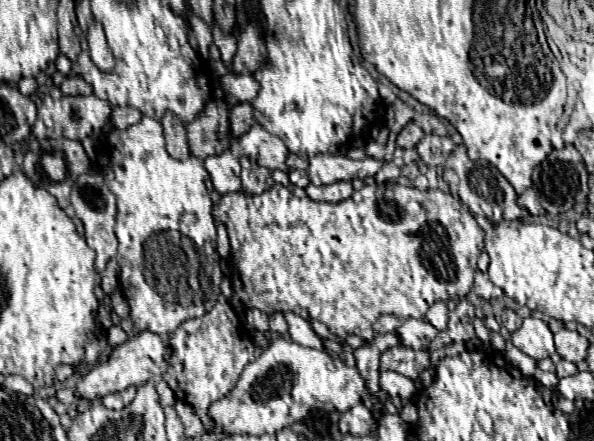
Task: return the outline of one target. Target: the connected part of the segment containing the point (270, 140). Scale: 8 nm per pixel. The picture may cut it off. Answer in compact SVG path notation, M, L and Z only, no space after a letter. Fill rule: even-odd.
M258 121L252 125L248 133L238 138L238 143L240 143L243 155L260 163L262 167L280 169L286 173L290 171L286 165L286 159L290 155L286 143L280 137L266 133L266 129Z

